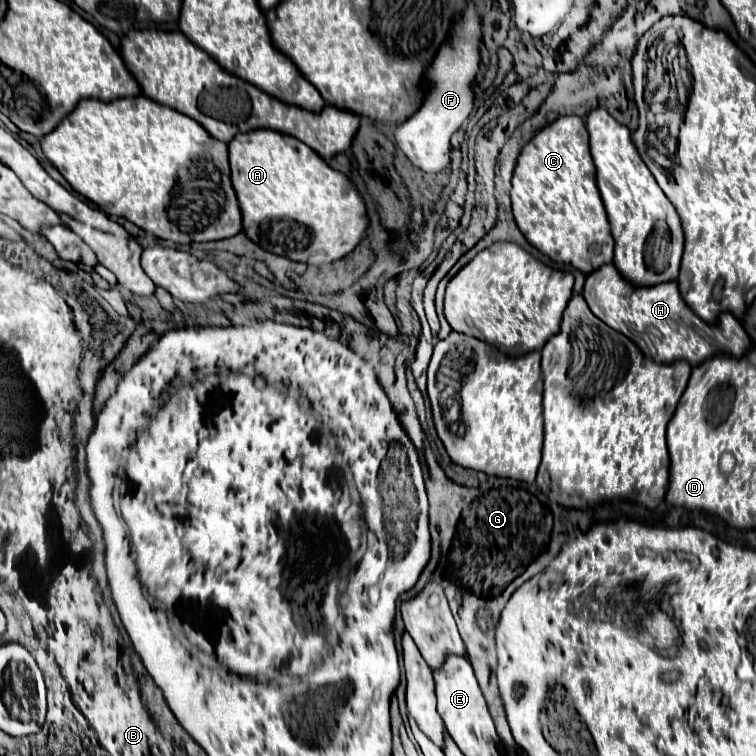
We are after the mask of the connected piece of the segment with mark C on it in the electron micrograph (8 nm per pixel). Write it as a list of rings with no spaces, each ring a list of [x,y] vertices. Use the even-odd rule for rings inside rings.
[[[557,118],[523,148],[513,174],[511,208],[527,242],[553,262],[571,264],[583,274],[613,262],[611,226],[595,180],[589,134],[581,118]]]

